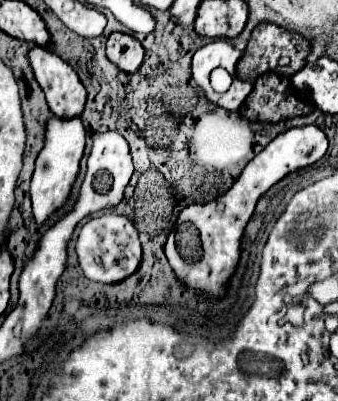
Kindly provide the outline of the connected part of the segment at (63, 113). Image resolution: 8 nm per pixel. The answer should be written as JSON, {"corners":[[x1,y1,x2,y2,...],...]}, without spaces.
{"corners":[[34,46,28,52,28,62,30,68,40,84,40,88,46,94,46,102,50,106,50,110,60,116,60,118,72,118,72,116,80,116,86,104,86,90,82,86,82,82,78,80,76,72,72,70,72,66,68,62,64,62,60,56,56,56,52,50,42,48,42,46]]}

